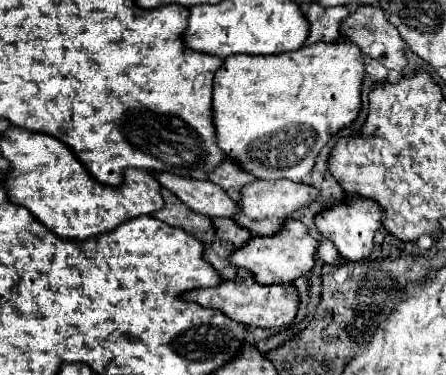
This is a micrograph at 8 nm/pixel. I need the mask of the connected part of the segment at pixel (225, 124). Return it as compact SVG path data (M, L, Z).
M311 44L293 52L275 56L227 56L213 80L213 120L217 146L227 152L229 160L243 164L259 180L287 178L305 182L313 170L319 150L327 144L329 134L349 126L361 110L361 80L365 68L355 44Z

